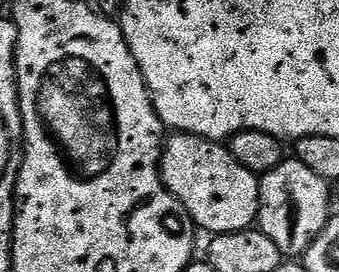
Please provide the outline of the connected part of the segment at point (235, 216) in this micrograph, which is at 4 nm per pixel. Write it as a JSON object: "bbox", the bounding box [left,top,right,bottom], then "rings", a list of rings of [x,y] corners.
{"bbox":[160,132,260,234],"rings":[[[189,132],[172,134],[167,137],[164,155],[160,162],[160,177],[168,190],[176,195],[176,200],[190,214],[192,223],[197,229],[208,231],[208,234],[221,232],[241,232],[253,227],[260,214],[260,181],[223,143],[207,140],[201,136],[191,136]]]}

